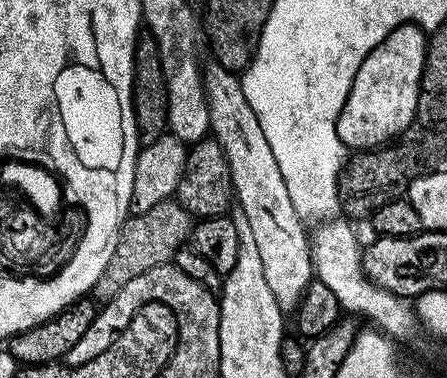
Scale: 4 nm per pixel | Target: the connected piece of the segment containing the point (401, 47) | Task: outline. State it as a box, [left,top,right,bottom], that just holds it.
[336,25,427,151]

